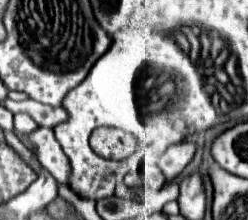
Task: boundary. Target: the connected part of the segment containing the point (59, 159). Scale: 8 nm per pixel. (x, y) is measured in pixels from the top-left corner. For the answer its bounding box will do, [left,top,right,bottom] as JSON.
[28,126,68,182]

